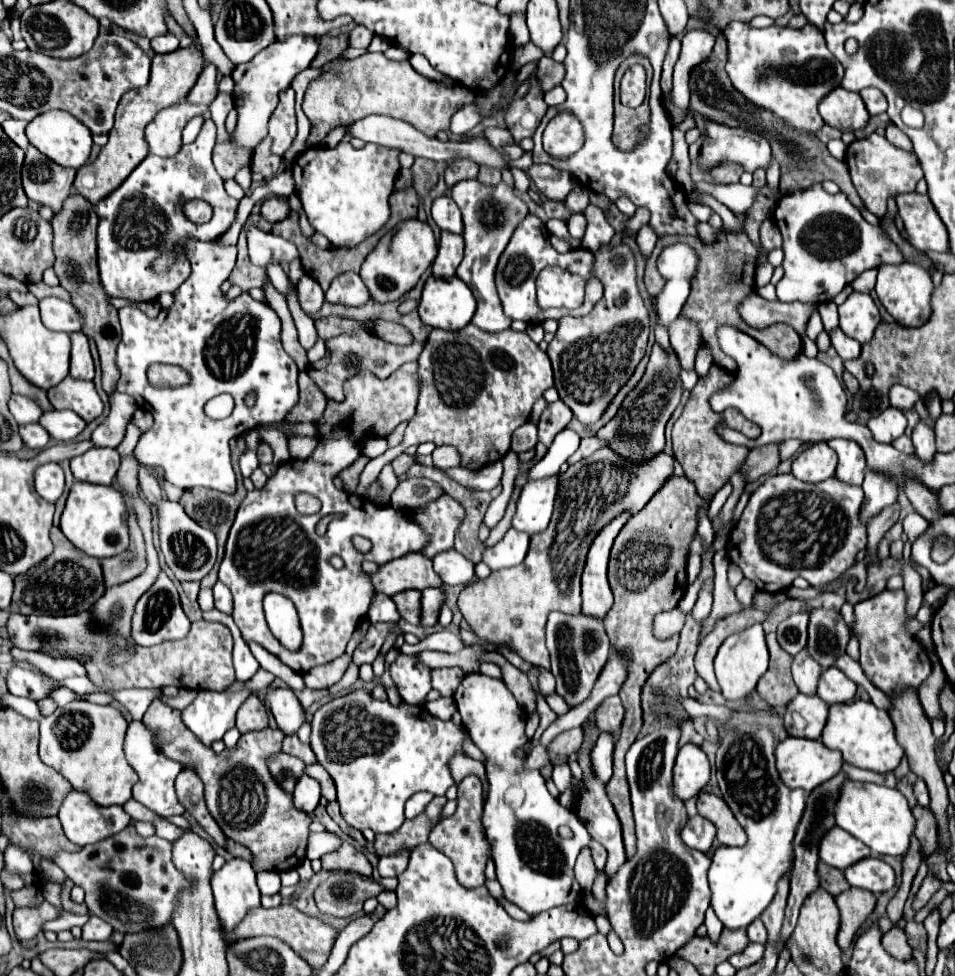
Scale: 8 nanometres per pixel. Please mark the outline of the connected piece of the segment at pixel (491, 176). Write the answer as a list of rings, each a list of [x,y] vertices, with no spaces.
[[[481,166],[477,180],[479,180],[481,184],[487,184],[487,186],[497,186],[497,184],[501,182],[501,172],[495,172],[493,168]]]

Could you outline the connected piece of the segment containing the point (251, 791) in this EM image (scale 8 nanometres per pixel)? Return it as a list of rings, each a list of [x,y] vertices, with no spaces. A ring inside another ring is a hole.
[[[155,698],[143,716],[143,722],[157,732],[157,744],[163,754],[171,760],[181,762],[185,768],[191,768],[199,774],[205,784],[205,798],[211,816],[221,826],[223,834],[243,846],[253,854],[255,872],[275,870],[285,872],[297,868],[305,860],[307,836],[309,836],[309,814],[293,808],[291,794],[287,794],[271,776],[267,768],[267,758],[281,752],[281,742],[285,734],[281,730],[261,730],[247,732],[239,738],[235,748],[215,754],[211,748],[205,748],[181,722],[181,712],[165,706]],[[241,824],[253,824],[251,828],[241,828]]]

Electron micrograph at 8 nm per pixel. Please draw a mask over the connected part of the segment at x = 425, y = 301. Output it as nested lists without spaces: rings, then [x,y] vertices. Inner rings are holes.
[[[431,276],[425,282],[423,298],[419,304],[419,316],[423,324],[455,332],[467,326],[473,314],[475,314],[475,298],[461,278]]]

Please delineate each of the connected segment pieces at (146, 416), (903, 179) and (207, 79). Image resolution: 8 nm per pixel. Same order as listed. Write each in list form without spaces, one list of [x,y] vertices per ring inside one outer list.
[[[137,408],[135,414],[133,414],[133,420],[131,420],[131,422],[133,422],[141,432],[145,432],[145,430],[151,428],[151,424],[153,424],[153,416],[151,416],[151,412]]]
[[[875,132],[865,140],[855,140],[847,148],[845,160],[847,160],[853,184],[859,192],[865,208],[869,212],[873,212],[877,218],[885,216],[887,200],[891,196],[899,196],[899,194],[905,194],[905,192],[915,192],[917,182],[923,178],[921,164],[919,164],[917,156],[913,152],[895,148],[887,138],[883,138]]]
[[[207,64],[197,84],[191,88],[187,100],[195,104],[209,104],[215,100],[215,94],[217,94],[217,68],[215,64]]]

